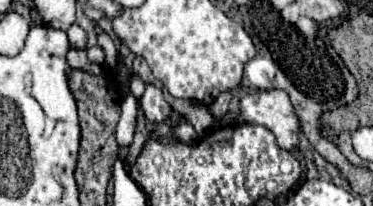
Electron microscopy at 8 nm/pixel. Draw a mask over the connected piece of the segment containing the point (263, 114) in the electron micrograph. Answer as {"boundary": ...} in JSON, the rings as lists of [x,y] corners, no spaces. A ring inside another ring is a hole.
{"boundary":[[[258,90],[240,98],[240,116],[250,124],[262,124],[278,140],[284,150],[298,148],[300,124],[290,104],[290,98],[282,90]]]}

